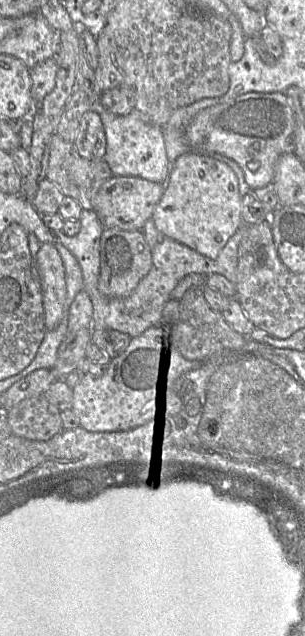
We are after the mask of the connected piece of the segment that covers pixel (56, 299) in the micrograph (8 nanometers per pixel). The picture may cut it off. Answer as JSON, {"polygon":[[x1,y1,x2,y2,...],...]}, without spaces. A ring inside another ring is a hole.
{"polygon":[[42,243,37,255,32,256,40,274,46,331,57,328,62,320,66,298,65,270,53,244]]}

